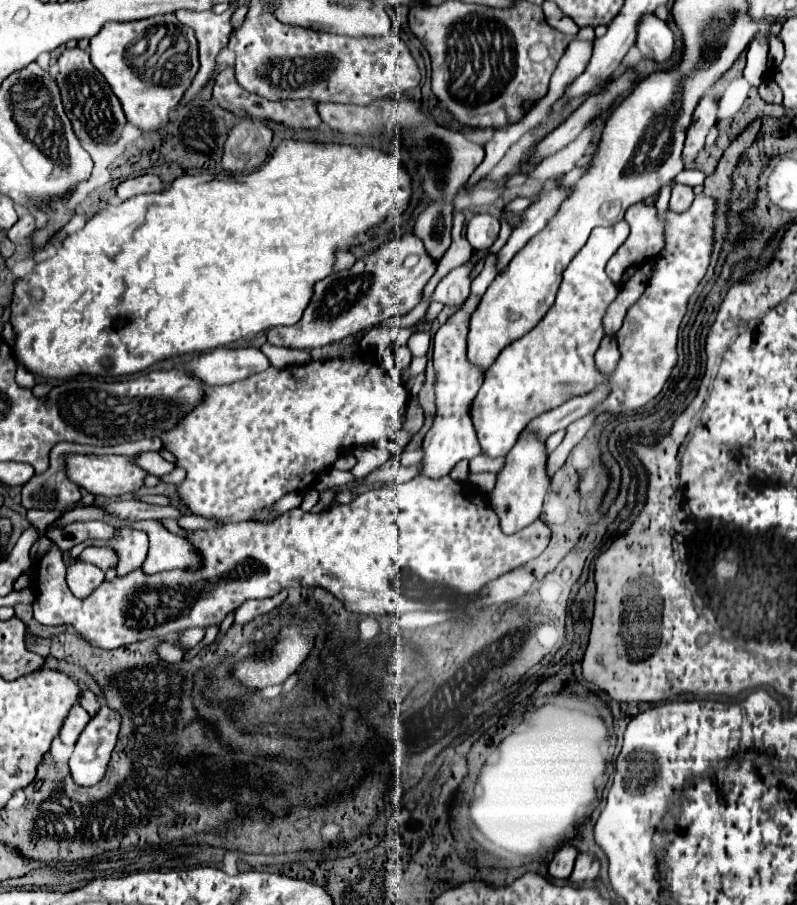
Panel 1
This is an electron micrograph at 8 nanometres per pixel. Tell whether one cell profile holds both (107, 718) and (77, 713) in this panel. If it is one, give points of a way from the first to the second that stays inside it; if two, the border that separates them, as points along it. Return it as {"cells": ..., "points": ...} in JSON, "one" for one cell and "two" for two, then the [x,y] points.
{"cells":"two","points":[[72,748],[76,745],[80,734],[84,731],[91,717]]}

